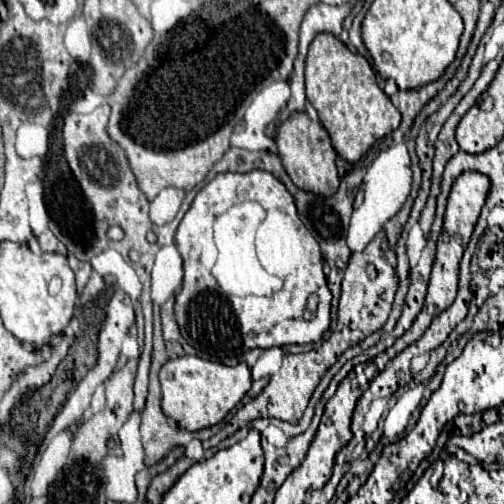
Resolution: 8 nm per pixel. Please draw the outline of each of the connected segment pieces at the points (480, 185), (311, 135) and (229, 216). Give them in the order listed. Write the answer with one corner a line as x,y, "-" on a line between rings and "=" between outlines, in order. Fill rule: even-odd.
465,171
461,173
453,187
451,193
447,197
447,209
445,209
445,219
443,219
443,233
437,239
437,255
433,261
433,269
431,269
431,277
429,277
429,287
427,287
427,295
429,295
429,303
437,305
439,311
445,311
455,295
457,295
457,277
459,277
459,261
463,255
463,249
469,243
469,237
473,233
473,227
477,223
477,217
481,213
481,207
487,199
489,193
489,177
477,171
=
293,113
287,121
277,125
275,143
279,149
281,163
291,177
291,181
305,191
313,191
317,195
331,197
339,187
339,173
335,165
335,149
331,145
331,139
327,131
321,127
321,123
315,123
307,117
307,113
=
269,171
219,173
193,199
177,227
175,245
183,257
185,271
183,289
175,297
175,319
183,339
209,359
235,365
243,353
255,347
317,343
329,329
331,291
323,273
319,243
301,223
295,201
285,185
-
313,295
319,299
315,309
309,301

